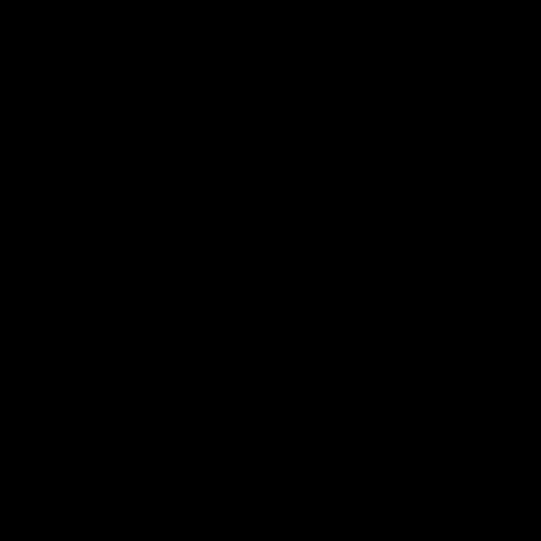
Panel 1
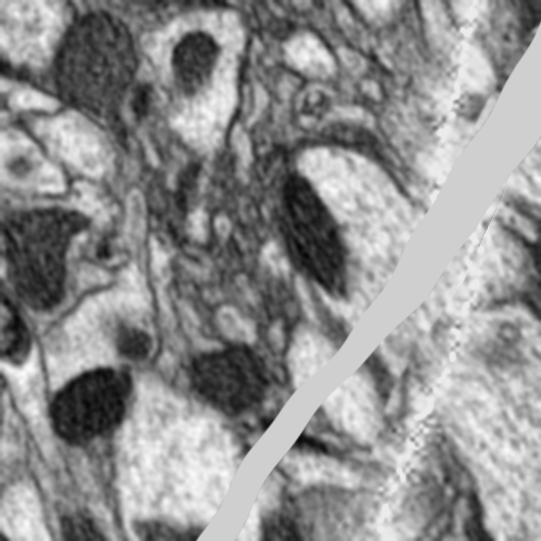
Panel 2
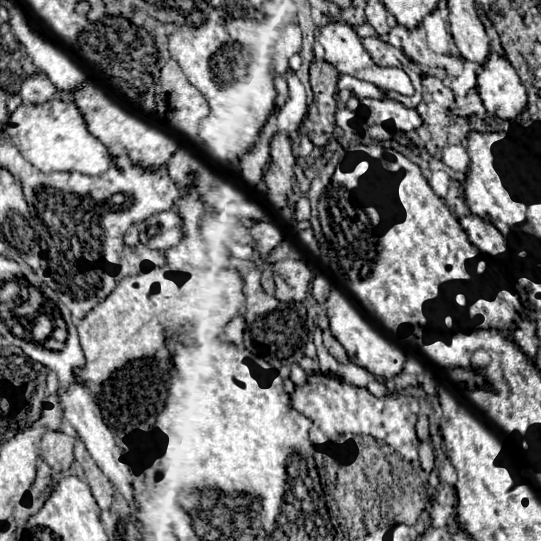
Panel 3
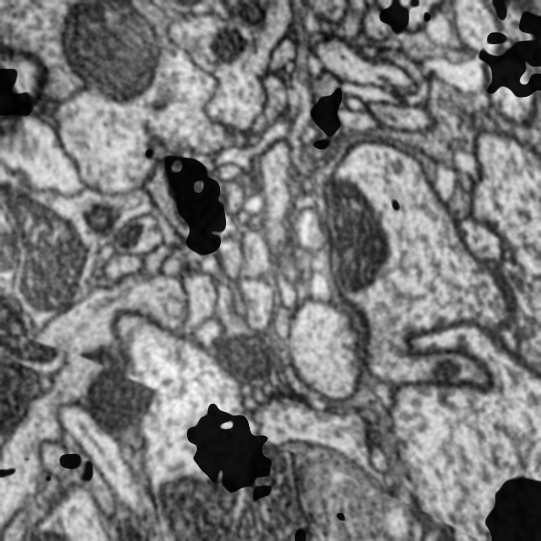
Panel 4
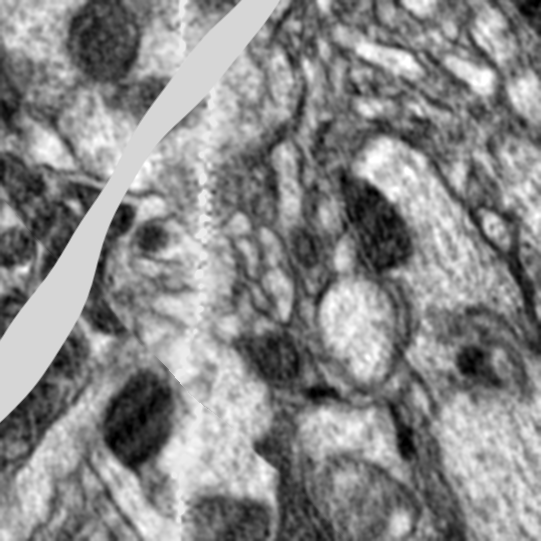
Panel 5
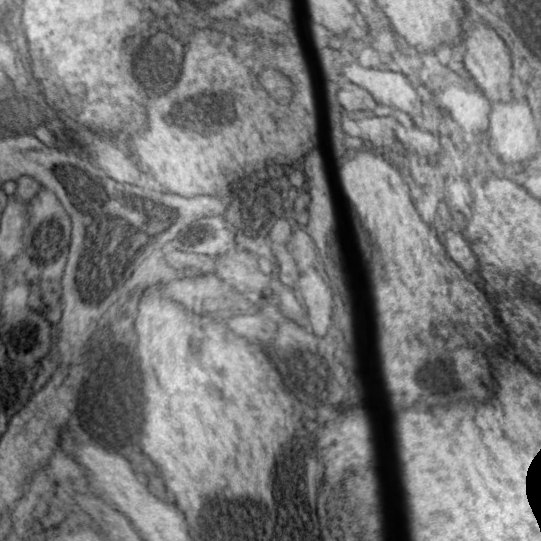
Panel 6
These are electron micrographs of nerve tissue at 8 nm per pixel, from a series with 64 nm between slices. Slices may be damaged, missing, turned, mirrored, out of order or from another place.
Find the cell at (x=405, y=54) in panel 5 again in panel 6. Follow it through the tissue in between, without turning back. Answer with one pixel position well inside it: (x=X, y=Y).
(x=393, y=89)

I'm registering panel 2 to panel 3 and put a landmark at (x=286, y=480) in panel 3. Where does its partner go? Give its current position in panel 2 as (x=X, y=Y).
(x=262, y=528)

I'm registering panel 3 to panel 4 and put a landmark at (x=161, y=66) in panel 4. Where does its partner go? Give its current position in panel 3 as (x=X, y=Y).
(x=161, y=86)

